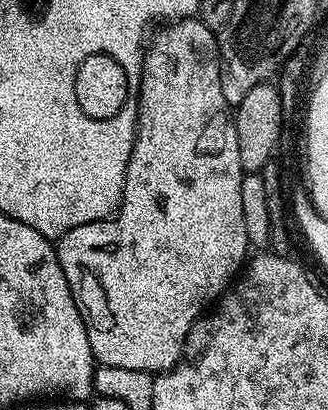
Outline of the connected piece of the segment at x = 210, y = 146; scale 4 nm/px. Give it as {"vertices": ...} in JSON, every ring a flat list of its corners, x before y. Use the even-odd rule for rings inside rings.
{"vertices":[[179,19,163,24,159,29,162,30,155,35,154,42,152,37,142,58,142,80,138,82,138,127,134,135,134,146,130,152,130,162,126,168,126,178,122,184,120,208,113,219,81,225,57,238,56,241,58,262,64,271,64,279,68,279,72,299,80,311,83,323,86,324,88,343,94,352,95,362,99,366,122,367,153,375,166,372,182,358,188,331,194,326,195,321,203,316,207,306,217,302,231,282,239,276,248,257,244,211,240,207,240,187,244,170,240,163,232,106,224,99,224,91,220,87,219,38,215,30,209,29,201,19]]}

